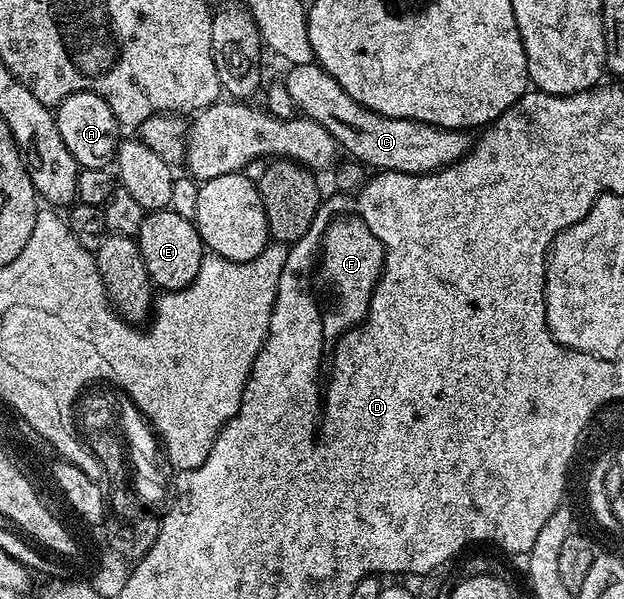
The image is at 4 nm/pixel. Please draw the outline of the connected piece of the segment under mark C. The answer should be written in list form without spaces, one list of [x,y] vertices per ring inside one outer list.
[[[318,63],[293,65],[288,69],[284,85],[293,97],[293,103],[303,116],[326,127],[334,135],[337,146],[349,158],[363,163],[369,170],[385,173],[435,173],[456,161],[461,161],[472,148],[474,141],[465,130],[443,129],[430,123],[394,119],[371,113],[362,107]]]

